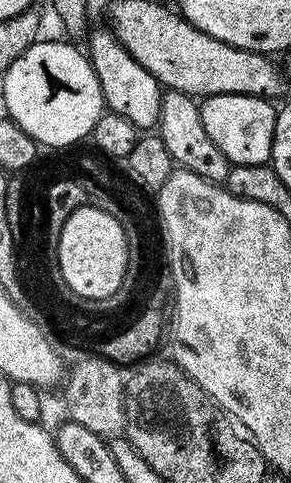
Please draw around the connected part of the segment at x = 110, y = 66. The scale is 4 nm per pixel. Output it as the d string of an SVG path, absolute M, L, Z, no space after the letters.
M109 28L91 29L88 35L89 42L88 57L100 80L105 109L111 114L119 114L132 120L132 124L138 127L139 131L153 131L158 125L163 87L154 79L152 72L148 72L140 64L136 64L136 60L122 47L113 30Z

